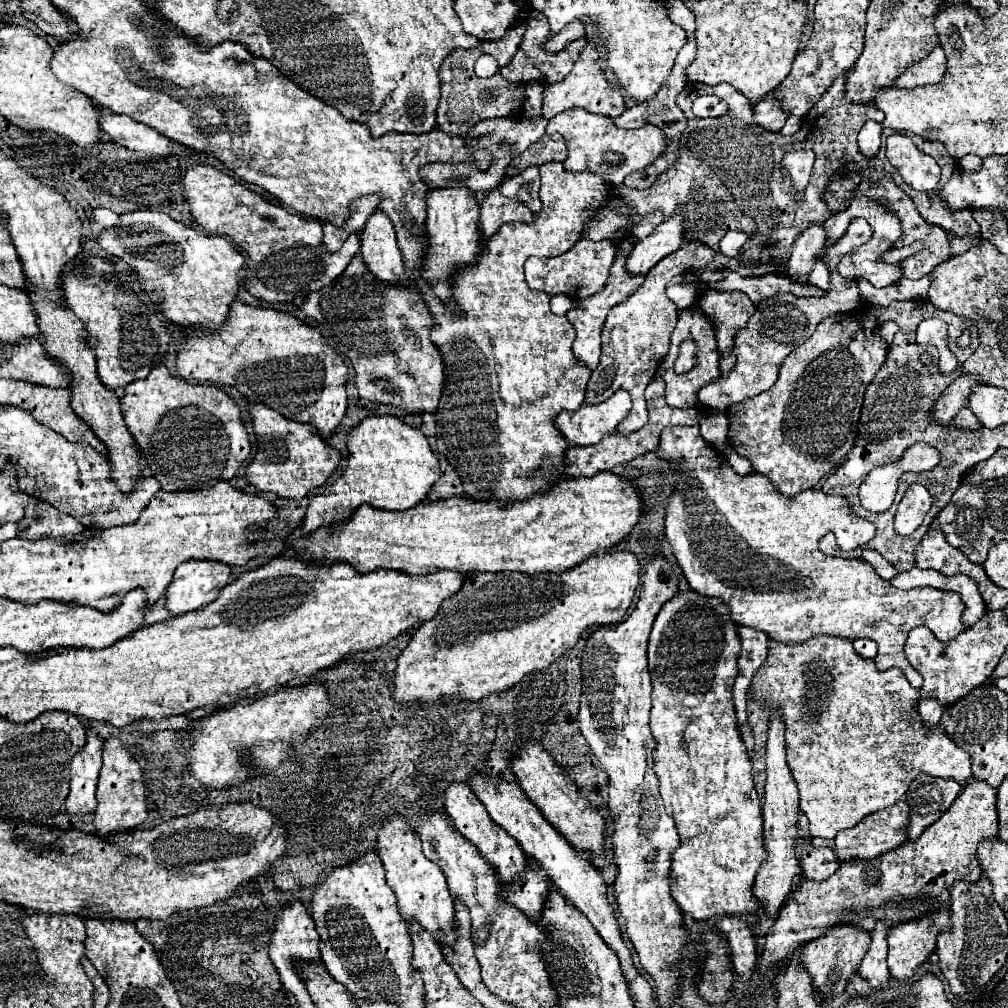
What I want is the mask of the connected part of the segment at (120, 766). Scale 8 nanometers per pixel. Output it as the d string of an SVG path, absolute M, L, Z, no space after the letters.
M111 737L105 741L103 749L103 767L97 785L97 809L93 815L93 823L97 835L109 839L111 835L123 831L134 830L147 817L147 801L145 801L145 785L139 763L129 755L129 751L121 745L119 739Z

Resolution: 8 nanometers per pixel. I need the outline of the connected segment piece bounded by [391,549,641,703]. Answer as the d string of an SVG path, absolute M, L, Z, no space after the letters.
M607 551L607 553L597 553L587 557L583 563L579 563L573 569L567 569L565 573L517 573L517 571L501 571L501 573L471 573L467 577L467 581L463 583L461 591L453 597L449 597L445 603L441 603L439 613L435 615L435 619L423 623L415 635L411 637L409 645L403 649L403 653L397 657L397 669L393 675L393 693L391 699L397 703L423 703L423 701L439 701L443 697L453 697L459 701L479 701L487 695L499 695L507 689L511 689L513 685L517 685L527 673L537 671L537 669L545 669L549 667L555 659L559 659L565 651L569 651L571 647L575 647L575 643L579 641L579 635L591 631L591 629L599 629L599 627L609 627L613 623L619 623L623 619L623 615L627 613L631 599L635 595L637 589L637 573L641 571L641 561L635 557L635 553L631 551Z

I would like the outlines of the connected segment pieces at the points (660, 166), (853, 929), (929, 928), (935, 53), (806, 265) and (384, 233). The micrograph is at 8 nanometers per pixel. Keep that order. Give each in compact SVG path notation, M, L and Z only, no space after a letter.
M669 143L669 153L665 153L663 159L654 161L649 166L649 169L645 169L645 171L639 171L639 173L631 173L631 175L627 175L623 183L632 189L643 190L650 187L653 185L657 177L659 177L659 173L661 173L663 169L671 167L671 159L677 157L677 151L679 151L679 147L673 145L673 143Z
M841 923L829 927L821 937L809 941L805 945L805 953L801 955L801 961L805 961L805 969L809 969L809 975L813 977L813 987L823 997L833 997L845 991L845 985L849 977L859 969L861 957L865 955L865 949L869 947L869 935L857 925Z
M949 911L927 913L915 921L905 921L889 931L889 971L895 979L909 979L915 969L935 949L937 933L949 925Z
M935 47L927 57L909 65L895 81L895 87L917 87L925 83L941 81L945 73L945 53L941 47Z
M809 225L795 237L791 247L791 257L785 265L785 273L795 279L803 281L813 271L817 263L817 253L825 247L825 227L823 225Z
M381 209L371 213L365 221L361 235L361 255L367 261L365 265L377 279L389 283L407 279L393 223L385 213L381 213Z

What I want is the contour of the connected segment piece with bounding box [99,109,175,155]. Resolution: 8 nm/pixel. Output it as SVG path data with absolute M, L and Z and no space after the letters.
M101 109L101 129L117 143L133 151L151 153L151 155L171 155L175 149L175 143L157 133L153 127L143 125L139 121L133 121L127 115L111 113L109 109Z

